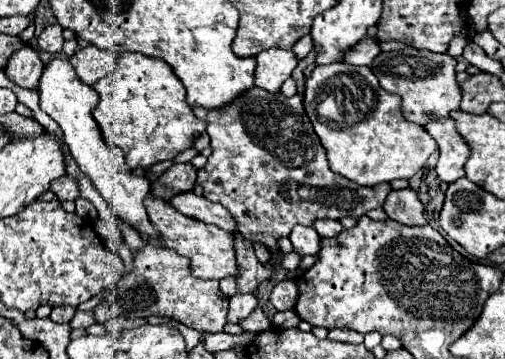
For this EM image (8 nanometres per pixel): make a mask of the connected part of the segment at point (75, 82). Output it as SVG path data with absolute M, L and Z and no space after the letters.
M55 59L45 67L45 71L39 79L39 97L41 97L41 109L53 121L57 121L57 125L61 127L63 141L69 147L69 153L75 159L79 171L91 179L95 189L103 195L103 199L113 209L115 217L125 221L129 227L133 227L141 235L141 239L147 241L149 245L161 247L159 233L153 229L153 225L147 217L147 211L145 211L145 203L143 203L145 197L149 195L149 181L145 177L133 175L133 171L127 169L123 151L117 147L109 147L105 143L99 127L91 115L99 101L97 91L91 89L89 85L85 85L77 77L77 73L69 61Z

